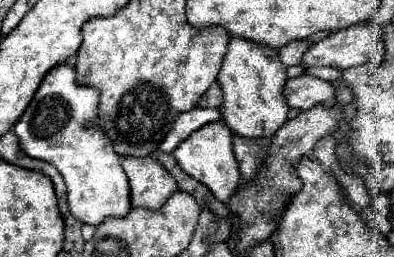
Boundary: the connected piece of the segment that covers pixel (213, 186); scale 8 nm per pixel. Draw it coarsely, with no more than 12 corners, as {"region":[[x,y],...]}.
{"region":[[207,123],[173,151],[226,206],[241,177],[233,131]]}

